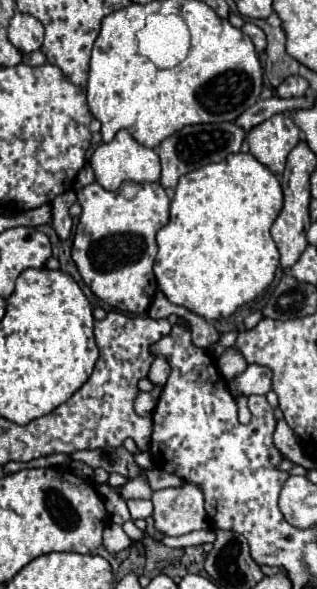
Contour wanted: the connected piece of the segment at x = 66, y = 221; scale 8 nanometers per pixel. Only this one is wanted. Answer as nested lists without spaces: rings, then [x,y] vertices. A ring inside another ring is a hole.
[[[64,192],[52,202],[52,228],[56,230],[60,240],[68,240],[72,234],[72,218],[68,216],[68,208],[76,202],[76,194]]]

